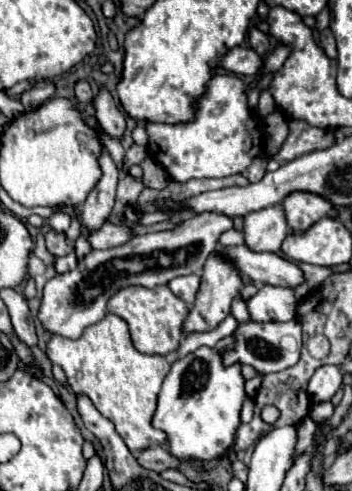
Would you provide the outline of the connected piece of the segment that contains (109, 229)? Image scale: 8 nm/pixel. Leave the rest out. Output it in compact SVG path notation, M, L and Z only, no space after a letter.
M105 222L99 230L89 234L89 242L93 248L113 248L113 246L121 246L125 242L129 242L135 234L131 232L131 228L121 226L121 224L113 224L113 222Z

